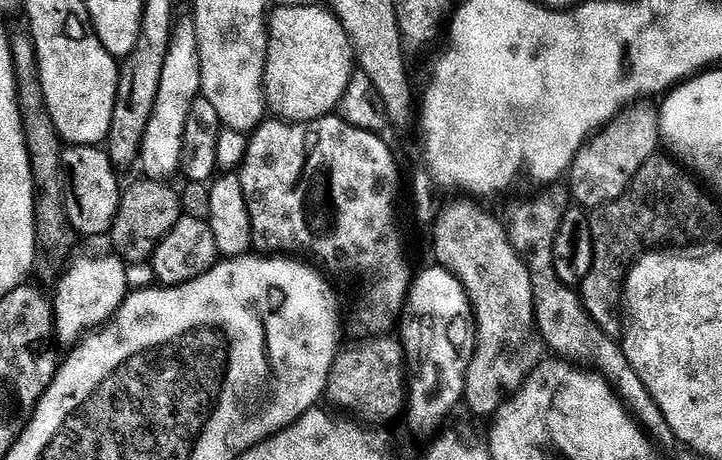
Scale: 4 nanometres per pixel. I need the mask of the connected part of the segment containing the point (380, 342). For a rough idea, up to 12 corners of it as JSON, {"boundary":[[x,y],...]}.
{"boundary":[[372,336],[337,355],[325,395],[361,421],[408,404],[403,346]]}

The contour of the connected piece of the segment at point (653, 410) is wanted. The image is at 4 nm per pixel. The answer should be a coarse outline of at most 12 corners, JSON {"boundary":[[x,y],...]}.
{"boundary":[[528,254],[536,327],[549,353],[599,374],[653,441],[670,426],[623,347]]}

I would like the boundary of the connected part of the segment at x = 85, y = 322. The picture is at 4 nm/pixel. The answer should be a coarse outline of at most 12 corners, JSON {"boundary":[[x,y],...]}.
{"boundary":[[116,254],[73,260],[53,297],[55,337],[75,345],[130,294]]}

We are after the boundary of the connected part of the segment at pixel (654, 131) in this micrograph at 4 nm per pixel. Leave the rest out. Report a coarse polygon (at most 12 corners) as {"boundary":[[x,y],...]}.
{"boundary":[[625,111],[577,156],[573,201],[617,200],[662,144],[657,113]]}

